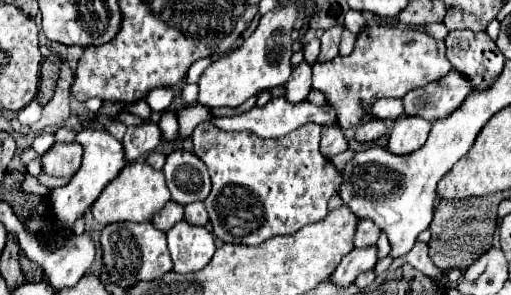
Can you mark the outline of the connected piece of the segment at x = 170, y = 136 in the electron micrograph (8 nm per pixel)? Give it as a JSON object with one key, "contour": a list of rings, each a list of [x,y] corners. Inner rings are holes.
{"contour":[[[173,109],[163,111],[159,123],[157,123],[159,131],[161,131],[161,139],[163,141],[177,141],[179,139],[179,123],[177,123],[177,113]]]}

